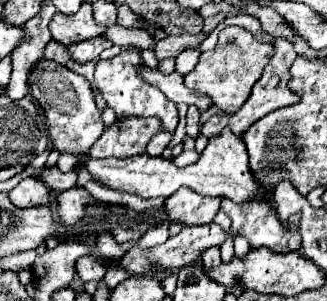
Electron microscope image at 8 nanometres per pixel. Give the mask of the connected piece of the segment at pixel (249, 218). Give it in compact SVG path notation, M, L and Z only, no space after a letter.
M222 197L220 209L230 215L232 229L244 235L250 241L252 249L268 247L276 253L298 251L301 247L301 236L297 229L290 225L290 243L283 242L288 229L282 225L278 215L274 215L274 207L266 203L266 199L252 199L250 203L232 203Z

